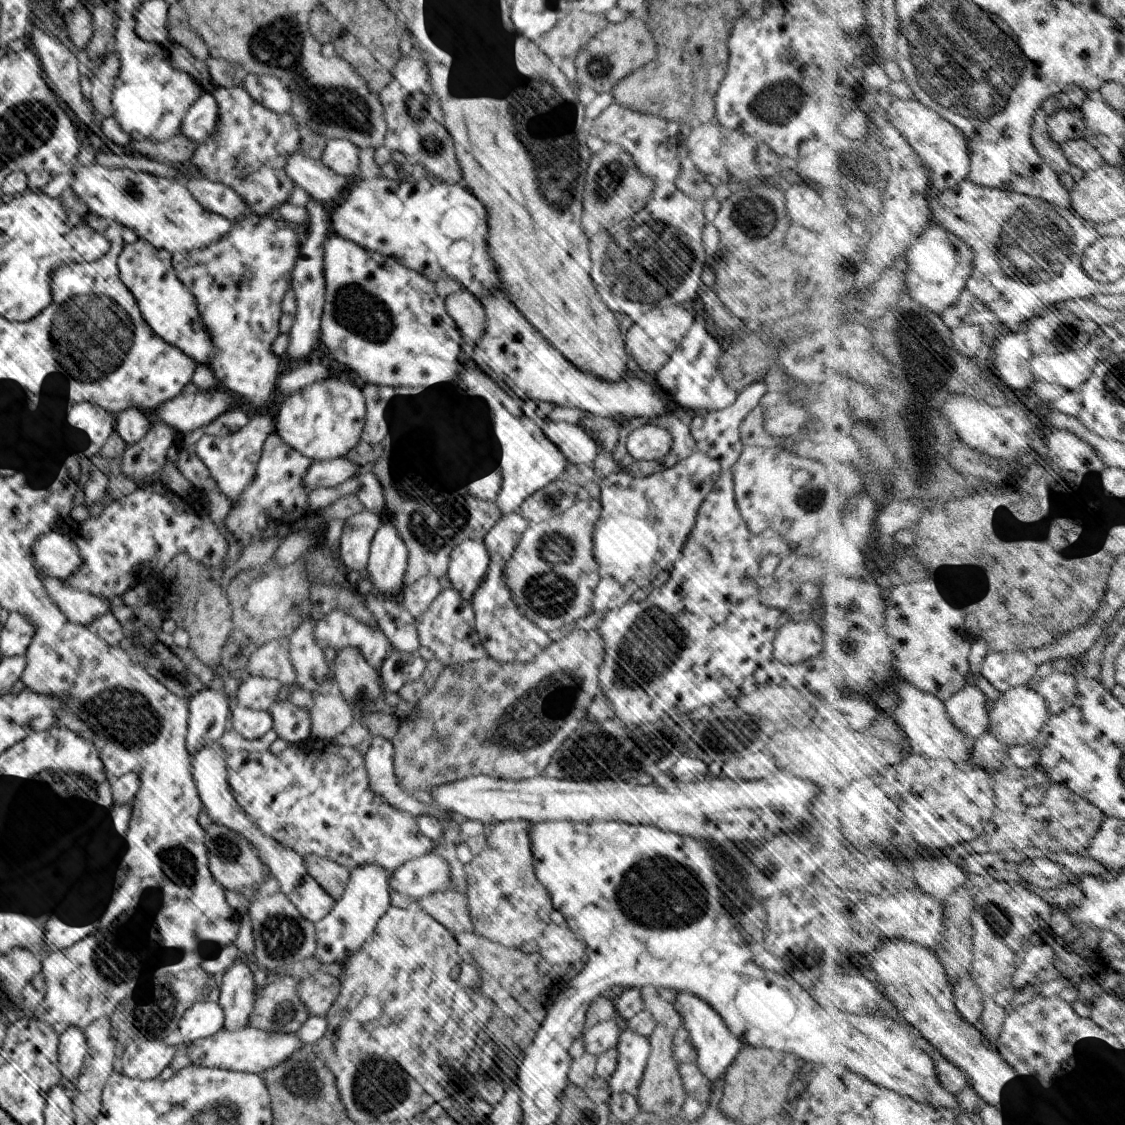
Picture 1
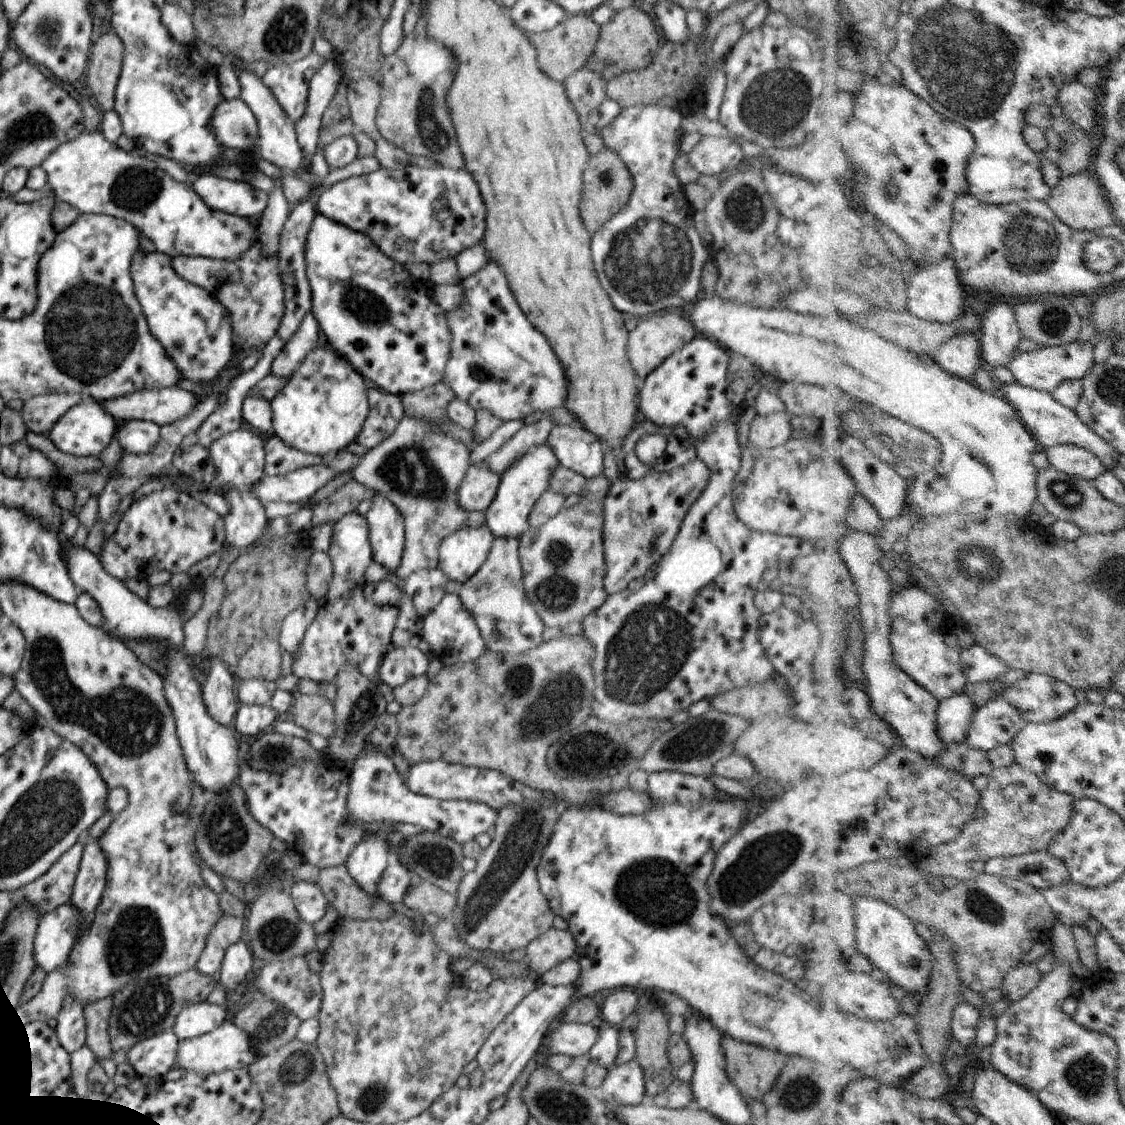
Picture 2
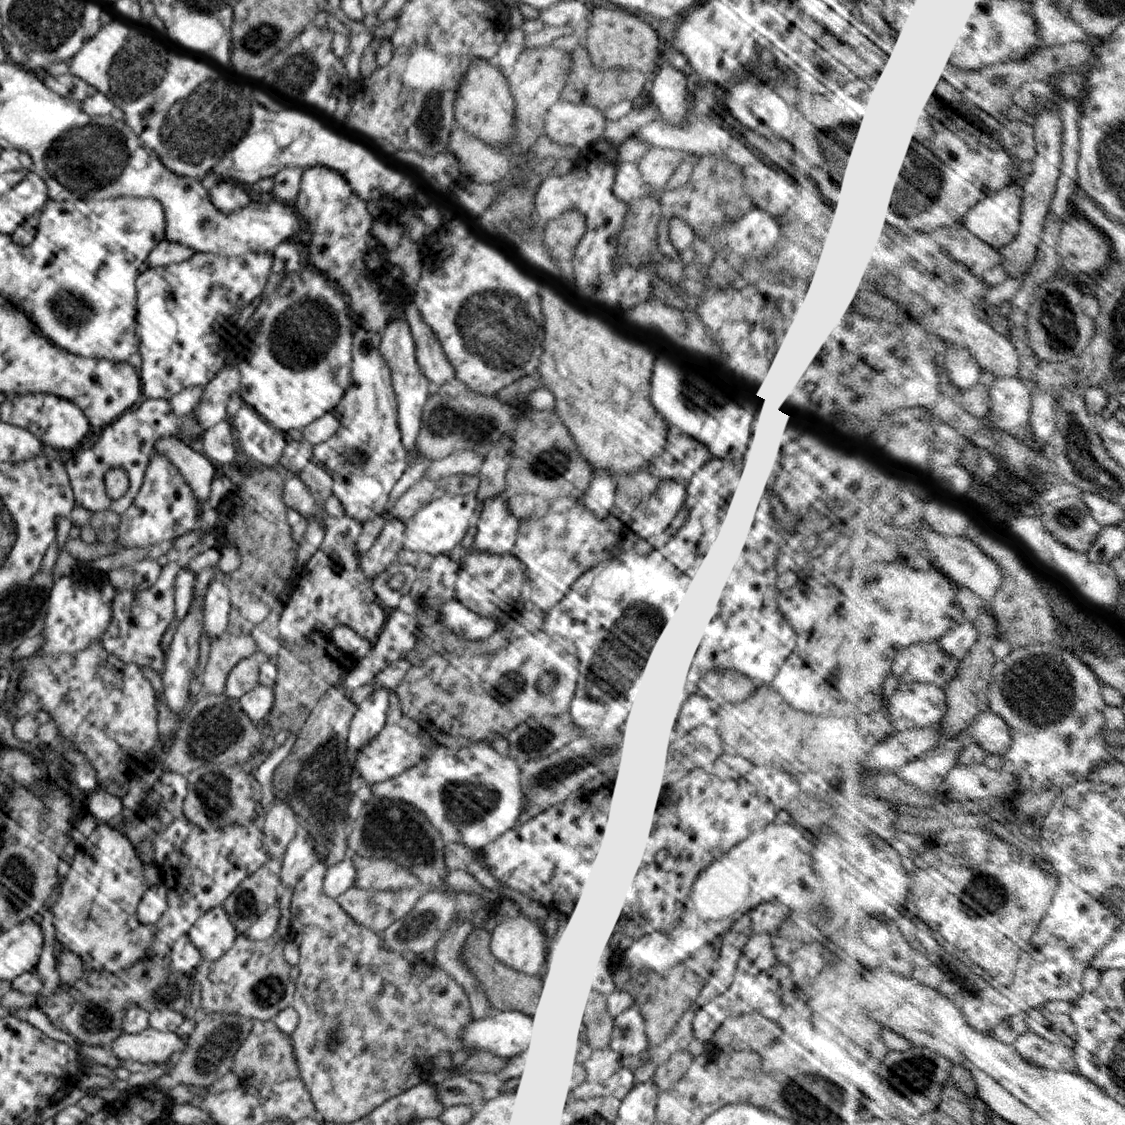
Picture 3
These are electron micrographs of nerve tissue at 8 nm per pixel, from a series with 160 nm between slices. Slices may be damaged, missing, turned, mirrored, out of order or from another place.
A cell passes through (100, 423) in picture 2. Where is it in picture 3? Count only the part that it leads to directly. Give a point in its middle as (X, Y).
(59, 424)

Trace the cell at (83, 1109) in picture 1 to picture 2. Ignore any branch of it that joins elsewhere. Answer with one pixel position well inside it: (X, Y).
(97, 1015)

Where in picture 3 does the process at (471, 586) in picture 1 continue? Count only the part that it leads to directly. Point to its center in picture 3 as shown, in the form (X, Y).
(437, 529)

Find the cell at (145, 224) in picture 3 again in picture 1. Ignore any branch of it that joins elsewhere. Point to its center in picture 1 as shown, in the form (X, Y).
(92, 344)

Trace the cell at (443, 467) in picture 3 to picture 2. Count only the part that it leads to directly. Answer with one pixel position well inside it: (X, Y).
(535, 434)

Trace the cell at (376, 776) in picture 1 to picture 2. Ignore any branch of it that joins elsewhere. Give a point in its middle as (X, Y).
(377, 793)

